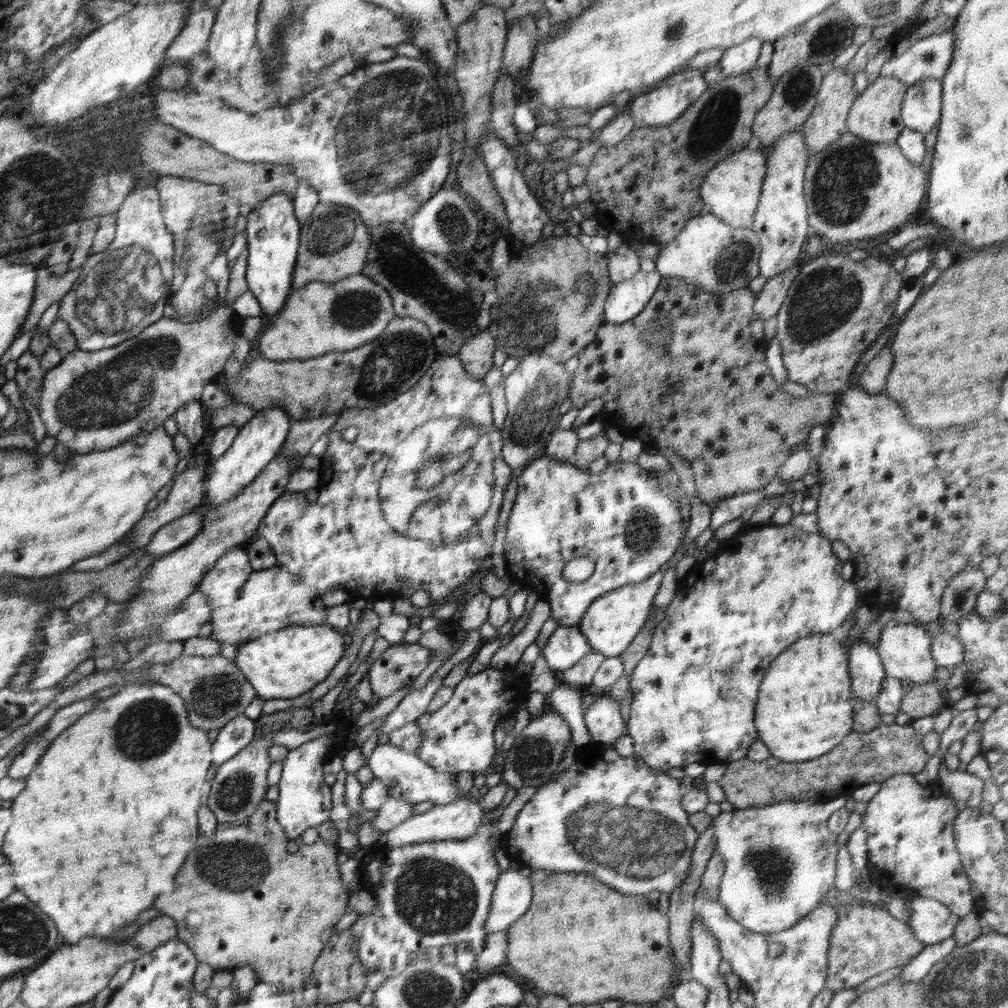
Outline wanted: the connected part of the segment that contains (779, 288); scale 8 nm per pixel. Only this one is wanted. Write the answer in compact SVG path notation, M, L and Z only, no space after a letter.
M792 265L788 270L767 280L753 304L753 310L760 320L768 320L778 314L786 298L788 288L797 274L798 266Z

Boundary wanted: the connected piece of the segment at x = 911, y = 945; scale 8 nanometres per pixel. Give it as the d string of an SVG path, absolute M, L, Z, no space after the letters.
M842 904L834 905L838 922L831 933L828 956L828 977L825 983L834 993L854 988L864 981L887 970L910 963L925 948L911 930L910 925L894 918L880 905Z

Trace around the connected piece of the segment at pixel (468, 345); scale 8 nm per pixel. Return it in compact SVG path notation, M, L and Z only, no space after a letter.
M488 332L484 334L476 334L472 338L466 340L464 346L458 350L457 356L464 365L464 371L470 376L482 379L486 376L486 372L494 367L494 337Z

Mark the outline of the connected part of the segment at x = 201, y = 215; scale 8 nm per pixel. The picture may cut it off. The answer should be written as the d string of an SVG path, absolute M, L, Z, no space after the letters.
M174 175L161 176L153 182L158 189L159 202L166 228L172 234L173 243L173 272L170 290L172 296L164 306L164 317L176 317L182 323L192 323L209 317L214 310L222 307L226 298L230 268L228 268L227 251L237 235L234 230L239 216L238 201L231 197L218 184L208 184L190 177Z

